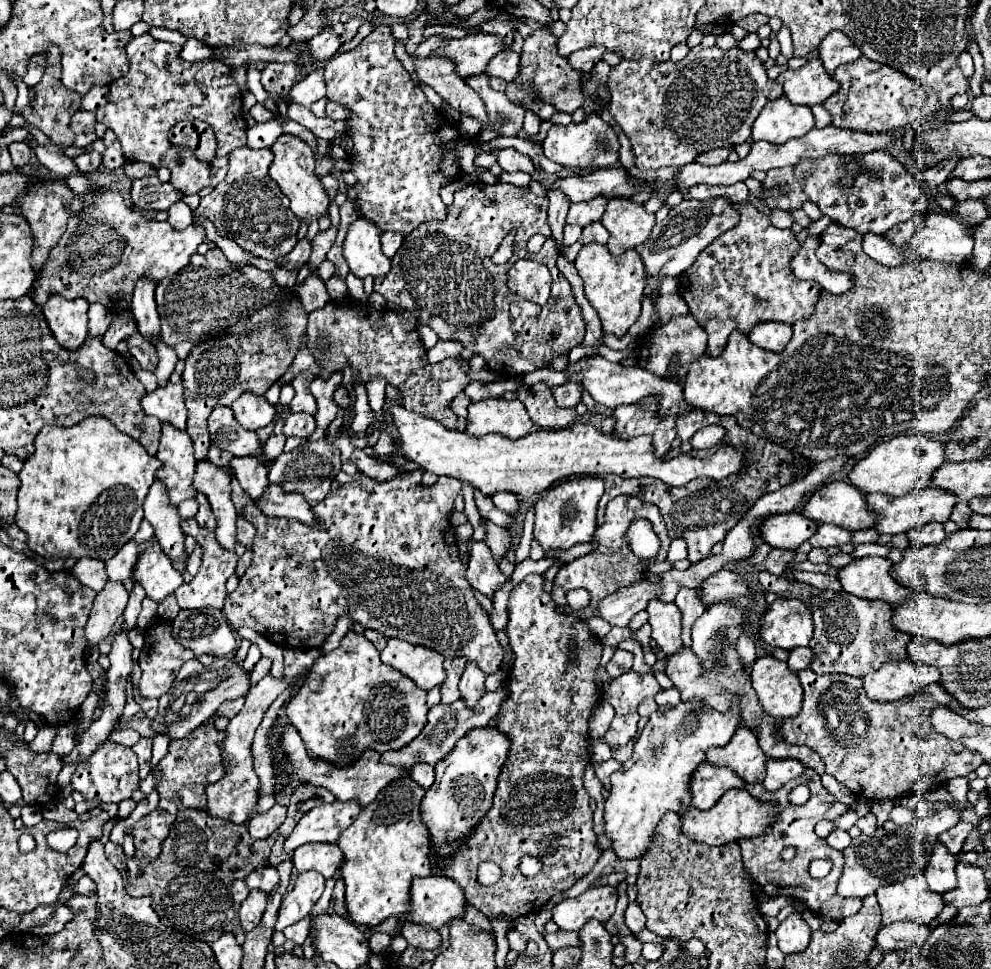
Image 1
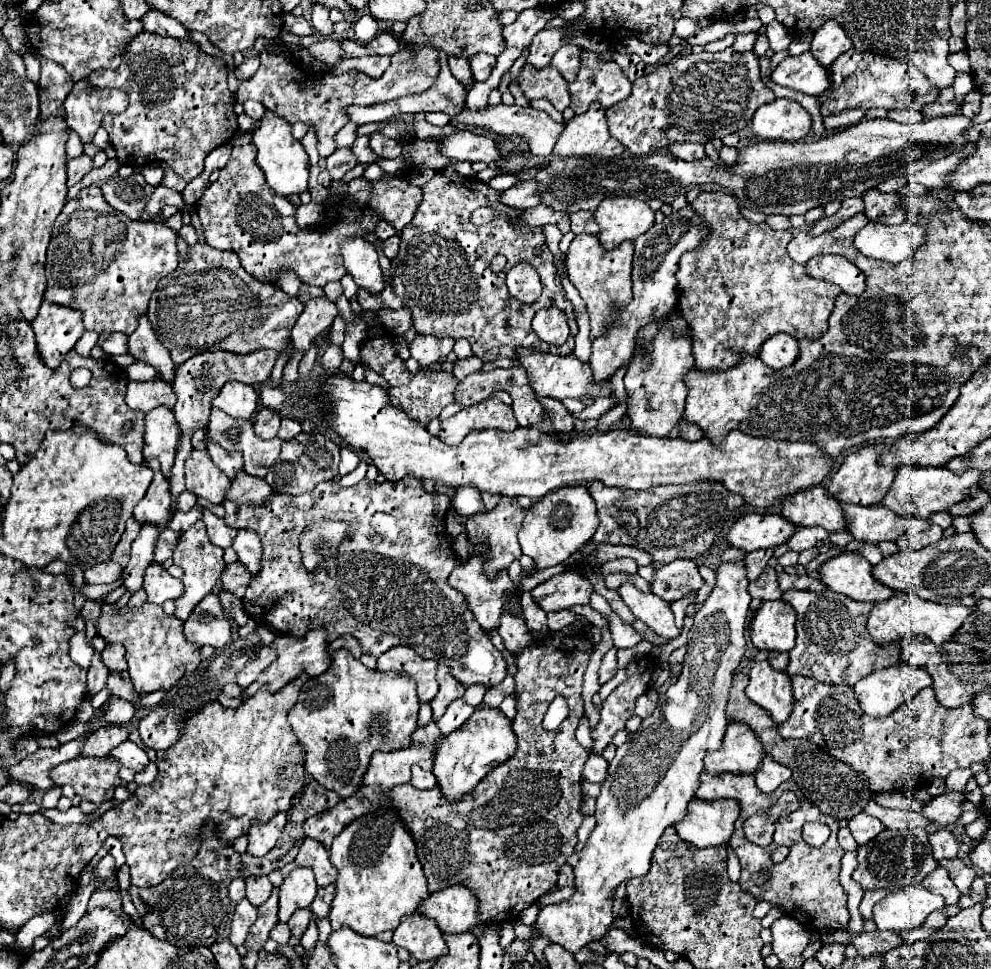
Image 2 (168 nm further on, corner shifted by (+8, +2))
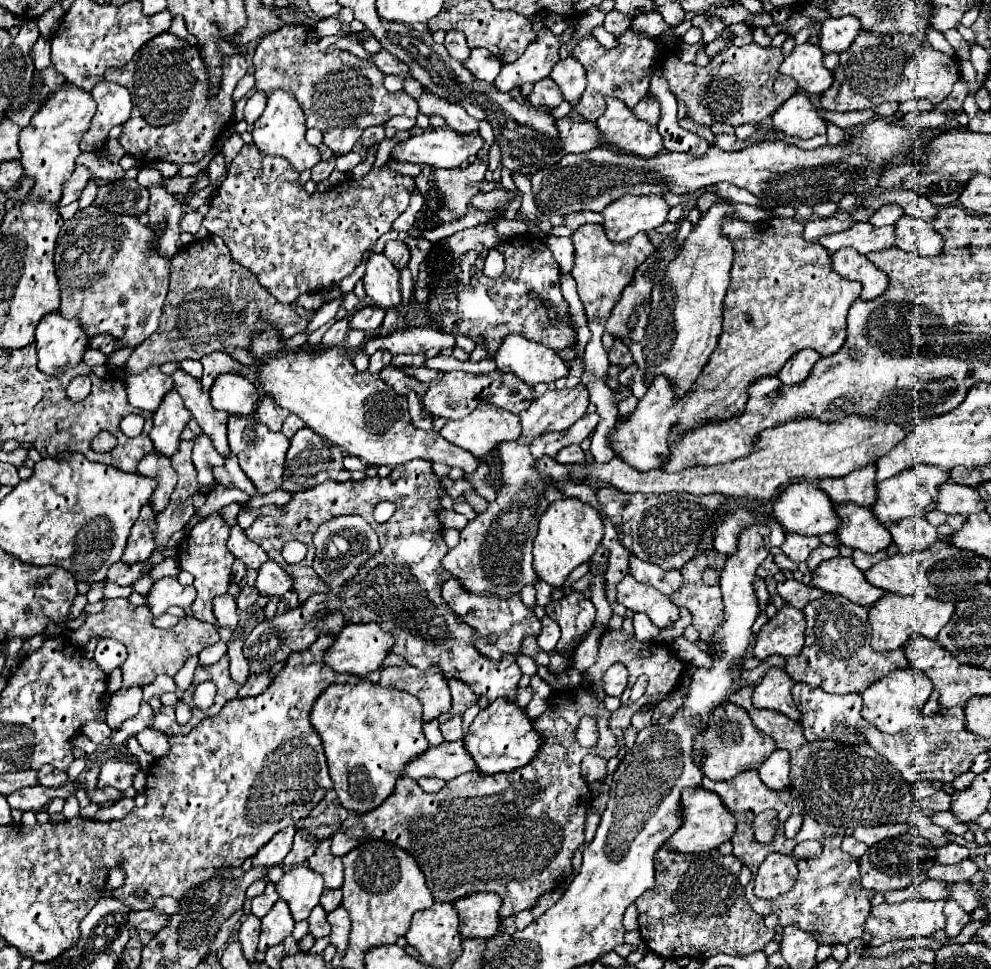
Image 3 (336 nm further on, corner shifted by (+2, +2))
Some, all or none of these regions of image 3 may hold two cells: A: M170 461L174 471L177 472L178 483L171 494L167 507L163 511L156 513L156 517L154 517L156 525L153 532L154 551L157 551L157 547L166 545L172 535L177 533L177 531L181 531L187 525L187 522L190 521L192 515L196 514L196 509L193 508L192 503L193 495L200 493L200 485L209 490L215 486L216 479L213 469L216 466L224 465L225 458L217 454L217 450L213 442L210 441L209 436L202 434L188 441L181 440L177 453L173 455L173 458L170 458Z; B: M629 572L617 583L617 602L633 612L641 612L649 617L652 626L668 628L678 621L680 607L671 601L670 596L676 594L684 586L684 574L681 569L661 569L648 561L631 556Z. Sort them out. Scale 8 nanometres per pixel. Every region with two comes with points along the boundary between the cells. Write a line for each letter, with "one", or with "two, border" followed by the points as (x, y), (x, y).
A: two, border (194, 439), (191, 448), (191, 459), (199, 485)
B: two, border (629, 571), (635, 579), (649, 584), (669, 597)

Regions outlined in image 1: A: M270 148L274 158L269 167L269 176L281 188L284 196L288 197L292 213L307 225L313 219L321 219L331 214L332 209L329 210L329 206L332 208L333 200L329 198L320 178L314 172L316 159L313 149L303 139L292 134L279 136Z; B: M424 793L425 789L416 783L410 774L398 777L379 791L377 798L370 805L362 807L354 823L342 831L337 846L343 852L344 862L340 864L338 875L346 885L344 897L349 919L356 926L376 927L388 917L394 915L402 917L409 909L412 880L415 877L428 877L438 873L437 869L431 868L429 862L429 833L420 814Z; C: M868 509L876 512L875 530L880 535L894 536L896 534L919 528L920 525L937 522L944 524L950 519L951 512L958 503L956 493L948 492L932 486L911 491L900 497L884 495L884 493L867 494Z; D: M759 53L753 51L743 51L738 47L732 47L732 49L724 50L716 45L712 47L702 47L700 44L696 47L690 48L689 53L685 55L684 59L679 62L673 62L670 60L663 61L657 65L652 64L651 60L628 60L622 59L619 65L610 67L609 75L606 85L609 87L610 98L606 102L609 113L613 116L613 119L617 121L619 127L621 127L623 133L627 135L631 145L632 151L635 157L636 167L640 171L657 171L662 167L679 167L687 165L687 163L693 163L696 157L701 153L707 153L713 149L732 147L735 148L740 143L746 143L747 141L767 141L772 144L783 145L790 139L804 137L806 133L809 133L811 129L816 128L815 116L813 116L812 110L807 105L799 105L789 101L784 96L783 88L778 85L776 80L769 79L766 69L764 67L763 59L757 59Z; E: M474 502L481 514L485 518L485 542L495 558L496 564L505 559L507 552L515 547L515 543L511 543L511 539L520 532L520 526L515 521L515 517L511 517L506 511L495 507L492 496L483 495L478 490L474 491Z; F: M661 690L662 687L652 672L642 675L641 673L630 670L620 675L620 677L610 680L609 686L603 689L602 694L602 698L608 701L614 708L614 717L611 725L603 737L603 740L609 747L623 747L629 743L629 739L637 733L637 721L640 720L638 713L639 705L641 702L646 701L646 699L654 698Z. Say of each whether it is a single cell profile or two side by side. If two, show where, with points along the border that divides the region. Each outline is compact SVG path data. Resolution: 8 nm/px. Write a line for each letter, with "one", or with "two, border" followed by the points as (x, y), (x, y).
A: one
B: one
C: one
D: two, border (783, 96), (781, 95), (770, 100), (758, 113), (750, 129), (752, 139)
E: two, border (485, 518), (503, 526), (513, 536)
F: one

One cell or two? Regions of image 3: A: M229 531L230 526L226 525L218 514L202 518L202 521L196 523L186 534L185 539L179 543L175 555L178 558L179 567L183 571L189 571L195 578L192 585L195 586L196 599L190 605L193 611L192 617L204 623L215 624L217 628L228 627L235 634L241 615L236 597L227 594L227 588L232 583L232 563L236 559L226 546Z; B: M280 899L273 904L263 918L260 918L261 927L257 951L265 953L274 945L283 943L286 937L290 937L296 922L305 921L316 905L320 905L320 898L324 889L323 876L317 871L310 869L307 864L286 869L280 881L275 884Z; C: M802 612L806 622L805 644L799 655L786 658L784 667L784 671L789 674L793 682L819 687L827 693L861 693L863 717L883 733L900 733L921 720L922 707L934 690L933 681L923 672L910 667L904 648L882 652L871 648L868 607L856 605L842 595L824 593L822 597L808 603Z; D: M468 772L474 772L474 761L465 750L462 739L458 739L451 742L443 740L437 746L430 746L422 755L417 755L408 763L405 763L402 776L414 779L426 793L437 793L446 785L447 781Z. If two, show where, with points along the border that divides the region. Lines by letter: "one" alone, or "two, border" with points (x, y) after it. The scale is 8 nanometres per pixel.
A: two, border (226, 594), (220, 594), (211, 601), (215, 623)
B: two, border (280, 898), (286, 903), (290, 914), (296, 921)
C: two, border (909, 666), (892, 670), (875, 680), (861, 693)
D: two, border (415, 781), (422, 776), (433, 776), (446, 781)

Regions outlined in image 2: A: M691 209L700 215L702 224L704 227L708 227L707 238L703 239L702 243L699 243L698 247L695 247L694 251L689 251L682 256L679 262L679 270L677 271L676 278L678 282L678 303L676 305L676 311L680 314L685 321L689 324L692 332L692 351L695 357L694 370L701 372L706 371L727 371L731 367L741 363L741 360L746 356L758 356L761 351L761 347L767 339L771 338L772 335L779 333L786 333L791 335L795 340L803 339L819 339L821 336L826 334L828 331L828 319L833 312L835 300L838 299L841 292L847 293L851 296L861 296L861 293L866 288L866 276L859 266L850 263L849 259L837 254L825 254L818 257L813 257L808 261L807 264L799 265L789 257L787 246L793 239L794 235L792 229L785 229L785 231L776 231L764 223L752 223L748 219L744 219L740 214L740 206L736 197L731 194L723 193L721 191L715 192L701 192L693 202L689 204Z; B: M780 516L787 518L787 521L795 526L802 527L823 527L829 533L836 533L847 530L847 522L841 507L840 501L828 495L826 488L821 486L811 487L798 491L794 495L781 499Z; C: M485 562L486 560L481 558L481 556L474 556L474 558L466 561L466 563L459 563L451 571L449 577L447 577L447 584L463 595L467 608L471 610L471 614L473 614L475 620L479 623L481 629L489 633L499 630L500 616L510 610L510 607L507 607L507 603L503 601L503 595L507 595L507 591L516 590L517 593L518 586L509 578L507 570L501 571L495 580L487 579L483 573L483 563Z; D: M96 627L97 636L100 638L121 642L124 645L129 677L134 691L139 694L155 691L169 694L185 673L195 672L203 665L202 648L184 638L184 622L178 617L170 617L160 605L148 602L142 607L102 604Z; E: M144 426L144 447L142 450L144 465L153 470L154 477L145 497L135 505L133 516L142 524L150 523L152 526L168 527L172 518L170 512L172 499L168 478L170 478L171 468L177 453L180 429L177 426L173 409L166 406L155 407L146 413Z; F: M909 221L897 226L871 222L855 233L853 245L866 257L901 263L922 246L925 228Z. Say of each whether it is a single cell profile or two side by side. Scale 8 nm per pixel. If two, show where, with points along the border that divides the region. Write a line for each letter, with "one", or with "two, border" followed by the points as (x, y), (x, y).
A: two, border (805, 264), (804, 267), (808, 274), (823, 278), (835, 284), (842, 291)
B: one
C: one
D: one
E: two, border (144, 459), (156, 458), (160, 471), (167, 478)
F: one

